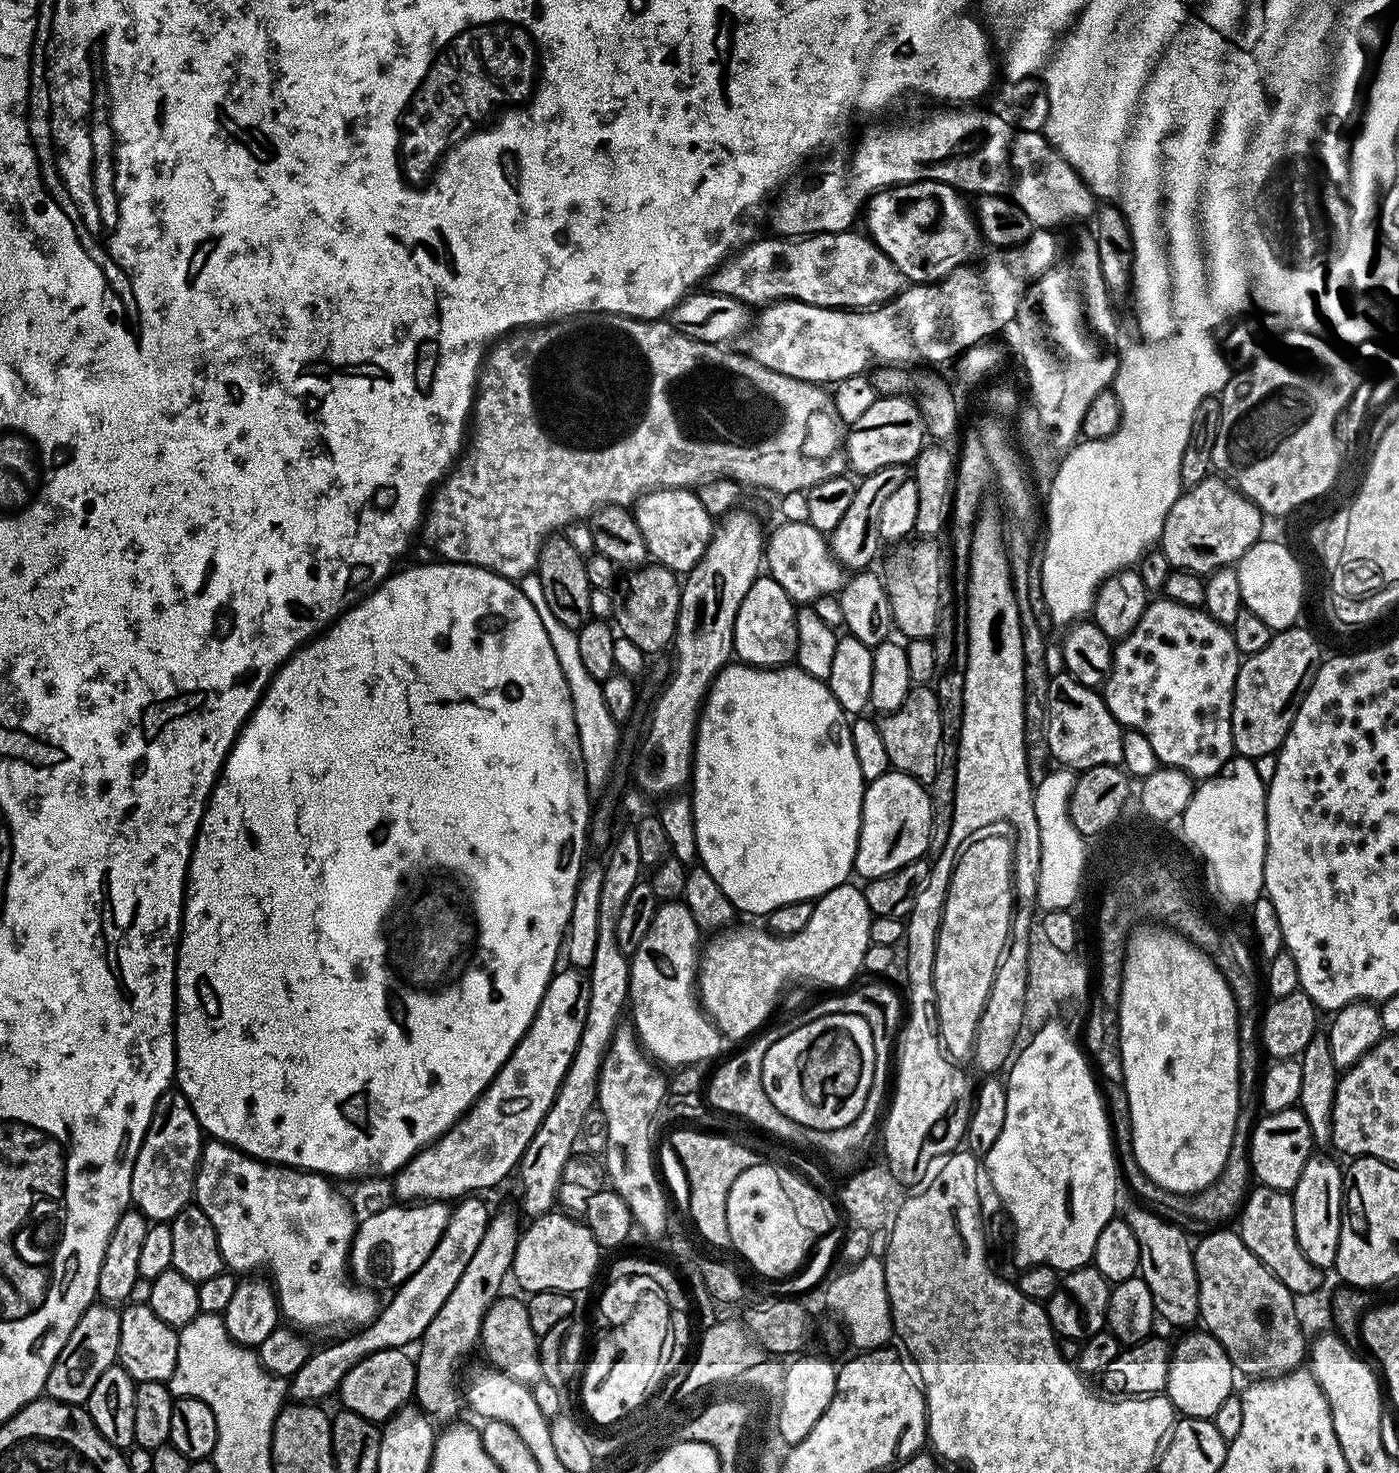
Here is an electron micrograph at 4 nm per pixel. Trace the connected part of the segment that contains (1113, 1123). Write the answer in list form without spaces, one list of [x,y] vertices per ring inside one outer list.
[[[1110,1080],[1103,1085],[1102,1095],[1106,1101],[1108,1123],[1112,1129],[1112,1143],[1116,1149],[1116,1158],[1122,1180],[1129,1184],[1140,1196],[1145,1196],[1153,1205],[1165,1204],[1172,1212],[1181,1212],[1192,1220],[1197,1220],[1204,1226],[1220,1226],[1223,1220],[1228,1220],[1237,1215],[1243,1209],[1245,1200],[1248,1199],[1250,1185],[1254,1180],[1252,1171],[1252,1158],[1250,1155],[1250,1141],[1252,1129],[1258,1119],[1258,1112],[1248,1106],[1241,1107],[1236,1125],[1234,1126],[1234,1138],[1230,1146],[1230,1154],[1226,1158],[1226,1166],[1222,1166],[1222,1174],[1210,1186],[1206,1186],[1200,1192],[1193,1192],[1191,1196],[1177,1196],[1174,1192],[1167,1192],[1164,1188],[1149,1180],[1147,1174],[1138,1166],[1138,1158],[1134,1158],[1132,1149],[1132,1120],[1128,1117],[1128,1095],[1120,1080]]]

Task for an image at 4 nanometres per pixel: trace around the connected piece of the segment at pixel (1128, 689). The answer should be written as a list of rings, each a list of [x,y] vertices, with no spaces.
[[[1167,598],[1159,599],[1153,599],[1148,603],[1136,625],[1125,634],[1123,640],[1115,641],[1112,649],[1112,669],[1102,685],[1102,695],[1110,714],[1121,726],[1128,730],[1140,732],[1146,738],[1146,742],[1150,742],[1150,746],[1154,746],[1154,754],[1158,754],[1161,765],[1182,770],[1187,776],[1193,777],[1197,781],[1206,780],[1208,777],[1218,774],[1225,762],[1231,760],[1234,755],[1232,746],[1232,699],[1234,698],[1234,686],[1238,678],[1242,657],[1238,646],[1234,646],[1232,629],[1229,625],[1219,624],[1210,613],[1204,611],[1203,607],[1191,608]]]

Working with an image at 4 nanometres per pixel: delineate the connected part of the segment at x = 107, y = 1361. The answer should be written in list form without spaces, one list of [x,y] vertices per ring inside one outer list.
[[[94,1302],[78,1318],[74,1330],[70,1330],[70,1338],[66,1338],[66,1346],[62,1346],[62,1354],[54,1362],[50,1374],[46,1378],[44,1392],[47,1399],[57,1400],[63,1404],[87,1405],[90,1390],[107,1368],[117,1363],[120,1354],[120,1312],[113,1305]]]

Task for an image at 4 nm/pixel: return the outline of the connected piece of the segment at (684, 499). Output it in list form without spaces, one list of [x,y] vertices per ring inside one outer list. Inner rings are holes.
[[[656,488],[652,492],[644,493],[634,505],[634,515],[639,530],[642,530],[649,557],[677,574],[687,574],[700,561],[712,537],[713,516],[703,508],[697,493],[687,488]]]

